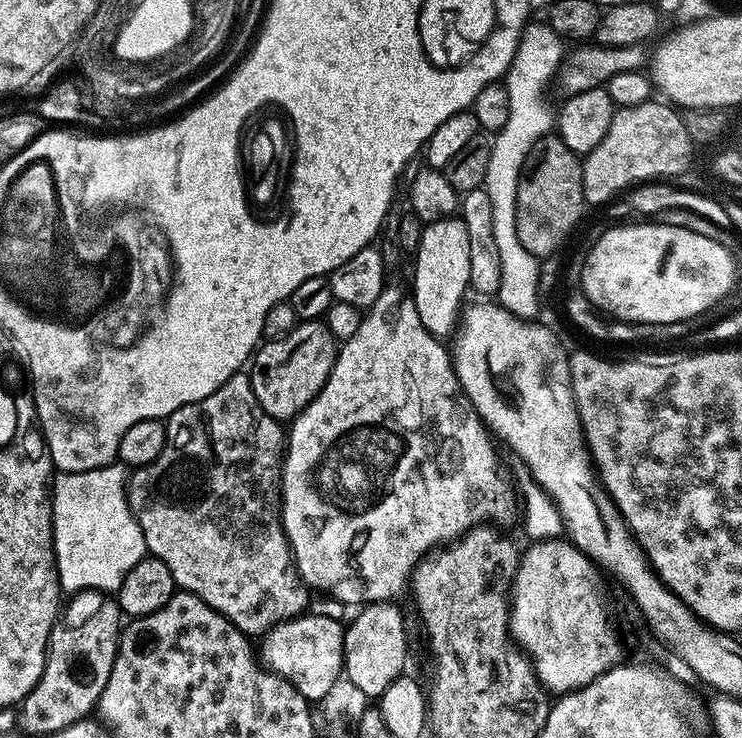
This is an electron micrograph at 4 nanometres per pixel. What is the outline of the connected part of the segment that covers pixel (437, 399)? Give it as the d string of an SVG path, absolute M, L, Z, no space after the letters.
M389 283L384 287L382 292L378 294L378 298L370 307L363 313L358 331L354 333L354 338L343 341L339 345L336 361L330 370L330 378L322 386L322 390L317 396L301 410L299 416L291 421L290 427L286 432L286 451L284 454L284 466L282 469L282 519L284 521L284 532L288 536L288 545L292 548L292 558L296 561L296 569L299 570L301 578L304 579L305 584L309 589L320 592L329 592L336 600L341 600L344 604L358 604L357 606L365 606L371 604L373 601L395 601L395 596L405 595L406 589L409 587L412 574L416 571L416 565L421 560L425 559L433 550L439 549L441 546L447 546L460 539L465 533L472 531L477 526L498 524L508 524L512 519L517 519L518 516L518 488L515 484L512 485L512 476L504 469L504 464L500 461L500 456L496 453L497 445L494 443L493 437L490 435L487 428L484 426L484 421L481 420L480 415L472 409L472 403L468 401L468 397L463 395L460 391L460 383L456 377L456 371L452 368L452 358L447 347L444 348L437 337L431 336L426 330L426 326L422 326L422 318L418 318L418 310L416 303L412 297L411 291L407 287L399 288L398 285Z

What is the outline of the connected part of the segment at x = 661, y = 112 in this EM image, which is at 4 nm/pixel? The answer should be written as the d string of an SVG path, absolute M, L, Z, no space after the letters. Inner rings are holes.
M656 103L617 108L606 138L583 157L584 198L589 205L607 205L616 196L615 192L620 194L641 182L676 176L687 170L694 143L684 125L684 117L671 103Z

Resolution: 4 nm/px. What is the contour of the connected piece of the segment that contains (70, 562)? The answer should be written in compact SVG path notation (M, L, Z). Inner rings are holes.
M113 462L98 470L81 472L56 472L50 480L52 498L52 549L56 555L56 569L60 587L65 593L107 592L115 593L122 586L126 574L143 560L148 547L140 523L128 505L130 472L125 465Z

